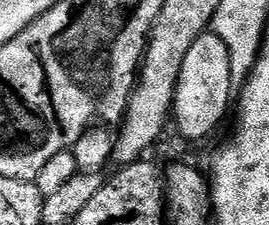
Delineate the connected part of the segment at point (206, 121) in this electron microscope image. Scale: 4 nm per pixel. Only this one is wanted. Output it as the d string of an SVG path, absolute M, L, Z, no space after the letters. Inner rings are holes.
M210 30L201 34L189 54L185 54L185 62L181 66L181 78L175 91L175 107L173 109L173 124L179 127L179 132L187 140L203 140L215 132L215 127L227 116L227 107L232 107L231 67L229 66L229 50L225 42Z

